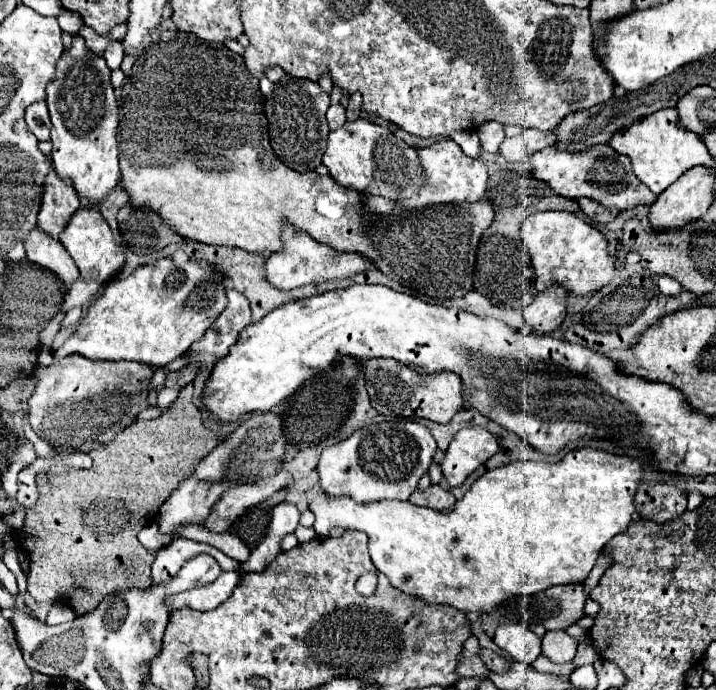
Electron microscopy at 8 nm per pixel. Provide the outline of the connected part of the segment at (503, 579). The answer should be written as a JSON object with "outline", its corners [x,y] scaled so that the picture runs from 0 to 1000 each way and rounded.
{"outline":[[[803,649],[803,652],[795,652],[789,658],[789,664],[775,670],[775,672],[761,672],[761,670],[714,670],[714,672],[705,672],[700,678],[677,684],[669,696],[663,696],[658,710],[644,725],[638,725],[638,730],[635,730],[630,745],[616,745],[610,739],[588,736],[588,733],[580,733],[574,728],[560,728],[560,725],[529,725],[529,728],[501,730],[501,728],[496,728],[487,719],[459,719],[454,713],[443,713],[440,725],[432,730],[432,739],[440,745],[440,762],[437,765],[440,765],[440,771],[446,777],[459,777],[461,767],[468,762],[475,762],[479,768],[510,771],[515,777],[515,803],[518,803],[518,812],[521,812],[524,823],[529,829],[535,829],[552,852],[557,852],[557,855],[563,855],[568,861],[585,864],[588,870],[596,870],[599,875],[627,875],[627,878],[633,878],[633,881],[638,881],[644,887],[686,887],[694,875],[705,872],[708,867],[714,867],[719,861],[742,864],[742,861],[750,861],[750,858],[764,855],[770,849],[814,843],[823,835],[825,823],[831,820],[839,794],[856,777],[873,774],[878,757],[890,745],[887,713],[890,713],[890,704],[895,701],[898,681],[901,681],[901,670],[892,661],[867,661],[867,658],[853,658],[853,655],[837,652],[837,649]]]}

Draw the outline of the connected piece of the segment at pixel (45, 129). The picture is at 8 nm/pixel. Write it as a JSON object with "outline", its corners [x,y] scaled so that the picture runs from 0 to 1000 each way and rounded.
{"outline":[[[52,148],[43,151],[35,159],[35,177],[41,183],[41,188],[49,194],[49,200],[54,203],[68,203],[68,188],[71,188],[71,174],[68,174],[68,162],[66,162],[66,151],[63,148]]]}

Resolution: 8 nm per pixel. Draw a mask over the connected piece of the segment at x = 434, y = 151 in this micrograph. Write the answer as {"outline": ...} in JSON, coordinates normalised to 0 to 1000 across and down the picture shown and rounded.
{"outline":[[[616,203],[605,212],[596,212],[585,217],[585,241],[594,252],[594,267],[585,270],[582,281],[577,287],[535,287],[521,284],[513,278],[504,278],[504,293],[510,296],[510,304],[515,310],[546,310],[554,299],[566,304],[580,304],[602,296],[649,296],[649,293],[666,293],[677,284],[680,275],[680,243],[669,229],[655,229],[647,223],[647,217],[633,203]]]}

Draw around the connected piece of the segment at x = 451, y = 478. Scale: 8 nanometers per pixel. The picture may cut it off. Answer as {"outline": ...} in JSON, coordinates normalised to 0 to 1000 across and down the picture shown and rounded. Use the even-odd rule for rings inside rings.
{"outline":[[[675,617],[644,620],[630,638],[622,664],[616,670],[619,693],[630,707],[644,704],[655,687],[675,675],[689,658],[694,658],[694,635]]]}

